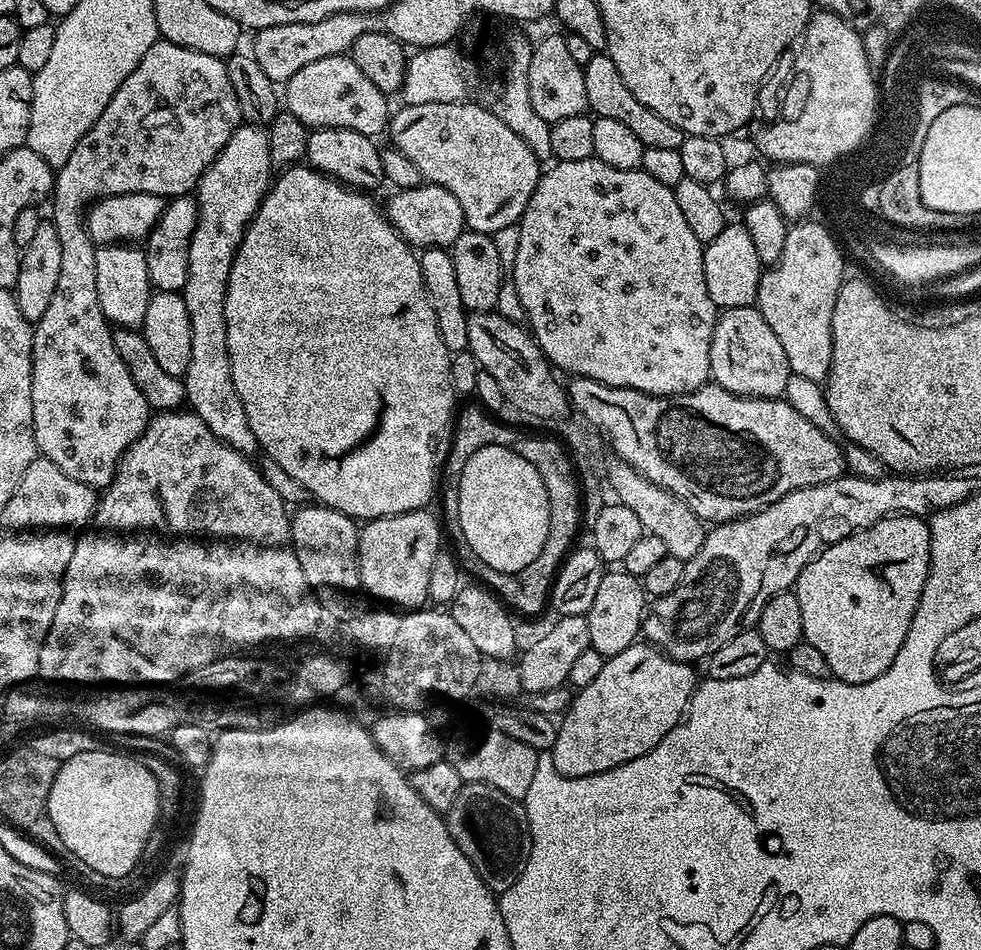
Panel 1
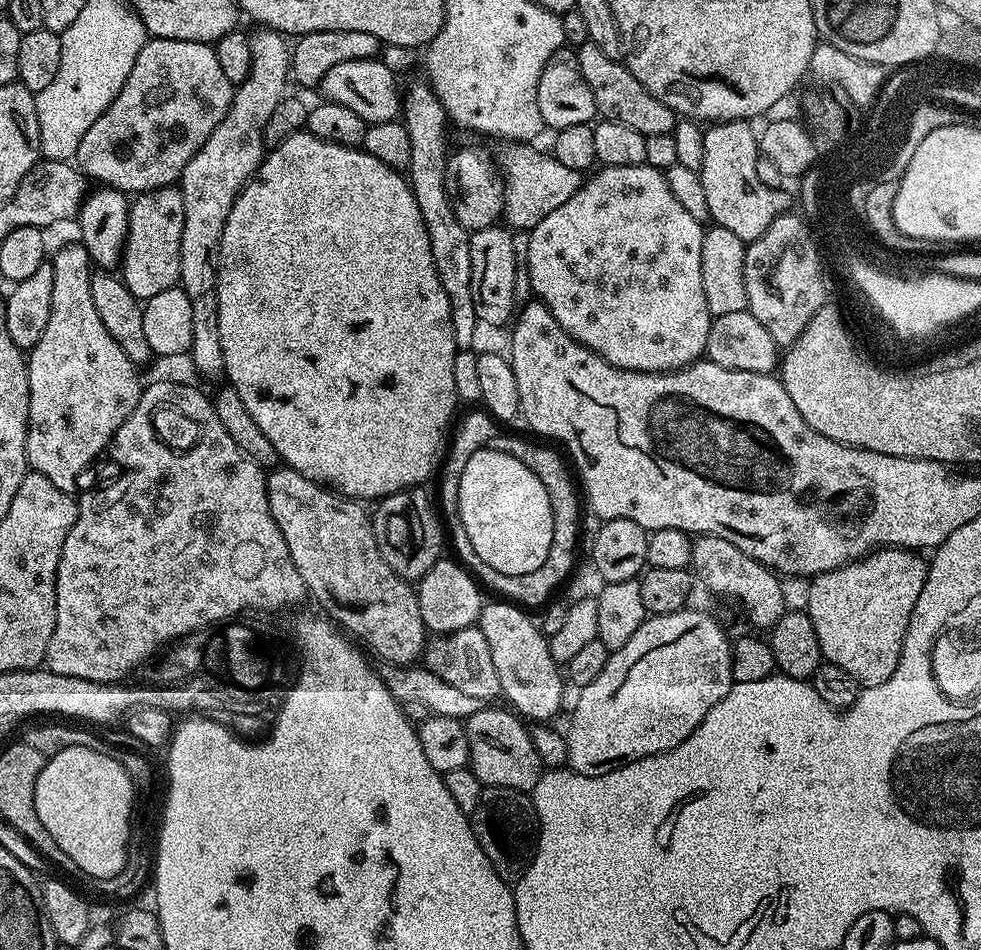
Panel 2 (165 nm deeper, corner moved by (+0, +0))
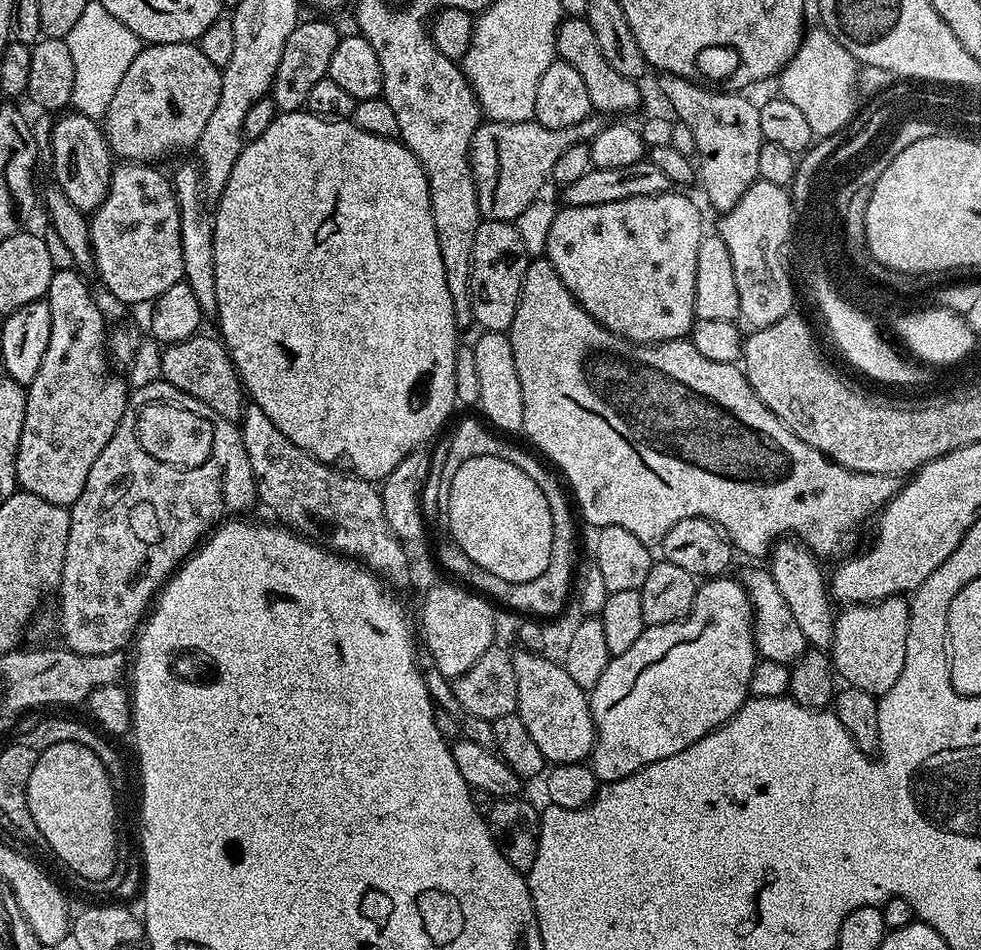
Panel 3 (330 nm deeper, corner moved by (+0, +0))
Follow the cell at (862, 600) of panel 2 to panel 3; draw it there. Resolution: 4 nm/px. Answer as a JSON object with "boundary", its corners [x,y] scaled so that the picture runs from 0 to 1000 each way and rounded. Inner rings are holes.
{"boundary":[[[905,627],[891,636],[865,636],[855,641],[846,683],[849,704],[861,721],[883,726],[894,735],[917,716],[924,697],[924,667],[928,659],[928,636],[922,627]]]}

